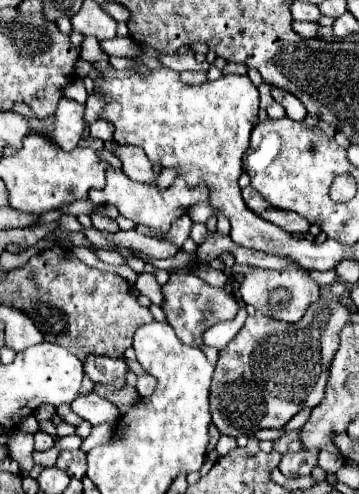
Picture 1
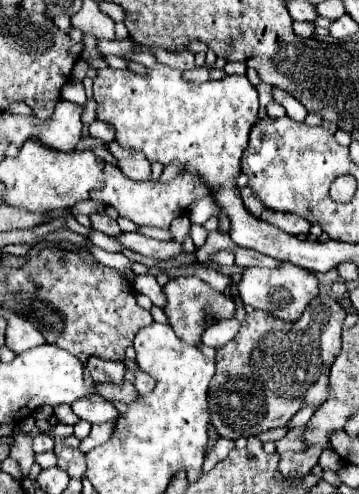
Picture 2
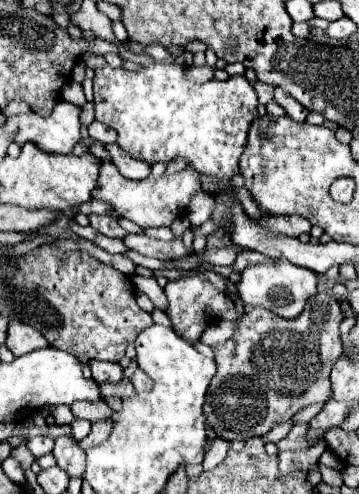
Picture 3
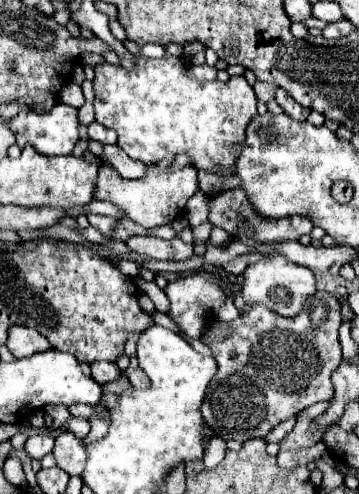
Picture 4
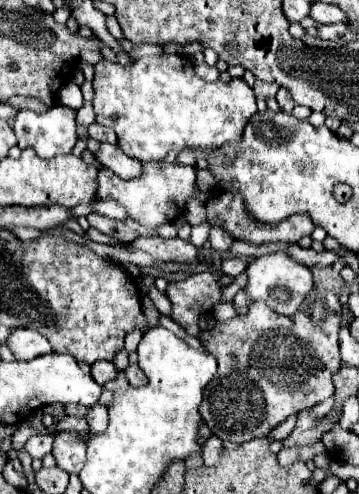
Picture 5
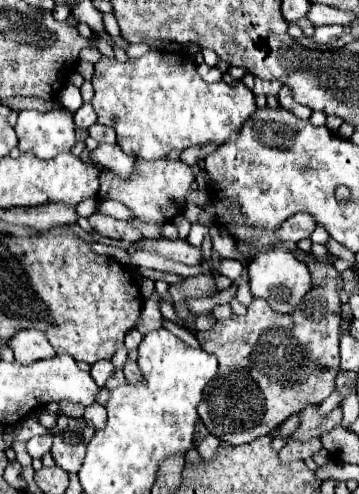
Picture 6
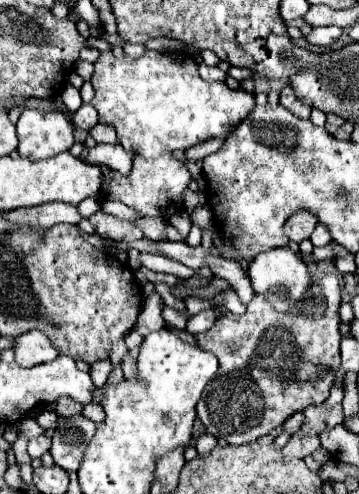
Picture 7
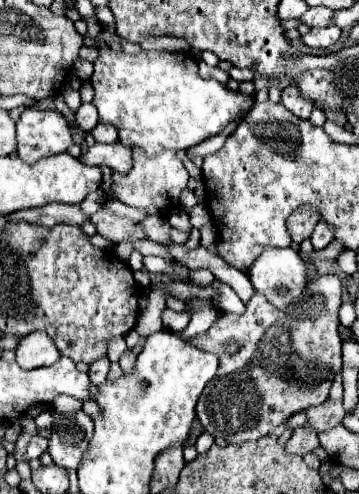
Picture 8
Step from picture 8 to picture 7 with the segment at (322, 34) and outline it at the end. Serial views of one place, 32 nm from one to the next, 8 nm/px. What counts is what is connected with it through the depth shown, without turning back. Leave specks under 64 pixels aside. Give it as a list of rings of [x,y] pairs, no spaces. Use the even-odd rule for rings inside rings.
[[[336,26],[312,28],[312,32],[306,36],[306,42],[312,46],[330,46],[340,38],[340,34],[342,34],[342,28],[336,28]]]

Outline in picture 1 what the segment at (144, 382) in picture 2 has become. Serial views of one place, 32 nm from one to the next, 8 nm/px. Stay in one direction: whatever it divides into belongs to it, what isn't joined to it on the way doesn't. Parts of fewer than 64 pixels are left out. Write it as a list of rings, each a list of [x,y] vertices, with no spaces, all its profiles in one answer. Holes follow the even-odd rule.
[[[140,374],[136,382],[136,390],[140,396],[150,396],[156,390],[156,380],[150,374]]]

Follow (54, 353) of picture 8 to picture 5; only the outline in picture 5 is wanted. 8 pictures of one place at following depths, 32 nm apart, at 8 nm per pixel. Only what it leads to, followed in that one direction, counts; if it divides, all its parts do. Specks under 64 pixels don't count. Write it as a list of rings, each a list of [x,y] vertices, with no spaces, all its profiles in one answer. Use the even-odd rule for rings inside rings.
[[[16,328],[12,336],[6,340],[6,346],[12,350],[14,358],[20,362],[28,362],[38,356],[52,354],[50,342],[40,332],[30,328]]]

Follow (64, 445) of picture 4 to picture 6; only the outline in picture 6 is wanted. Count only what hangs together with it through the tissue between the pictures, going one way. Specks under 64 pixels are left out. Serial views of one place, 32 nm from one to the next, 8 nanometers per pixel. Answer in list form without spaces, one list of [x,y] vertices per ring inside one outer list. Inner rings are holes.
[[[64,432],[54,436],[54,446],[50,450],[54,462],[64,468],[66,472],[78,472],[86,454],[86,443],[83,434],[78,432]]]

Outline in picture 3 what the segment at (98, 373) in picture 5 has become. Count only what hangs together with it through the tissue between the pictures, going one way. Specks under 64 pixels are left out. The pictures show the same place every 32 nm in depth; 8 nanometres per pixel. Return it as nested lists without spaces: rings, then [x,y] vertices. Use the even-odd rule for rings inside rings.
[[[92,360],[90,370],[92,370],[92,378],[98,384],[102,384],[102,382],[120,382],[122,374],[124,374],[120,364],[116,364],[116,362],[100,362],[100,360]]]

